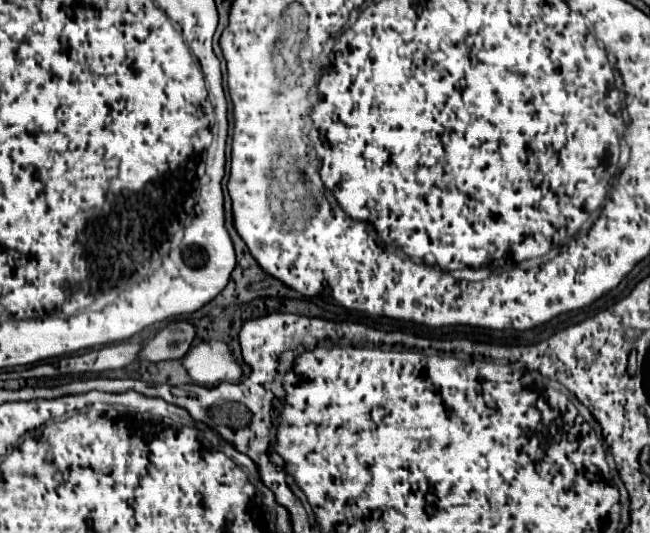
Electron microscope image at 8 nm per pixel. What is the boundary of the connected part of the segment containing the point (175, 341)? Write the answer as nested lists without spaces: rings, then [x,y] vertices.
[[[186,321],[168,323],[162,331],[158,331],[148,343],[144,343],[142,353],[138,353],[140,361],[166,361],[166,359],[182,359],[194,339],[194,327]]]

